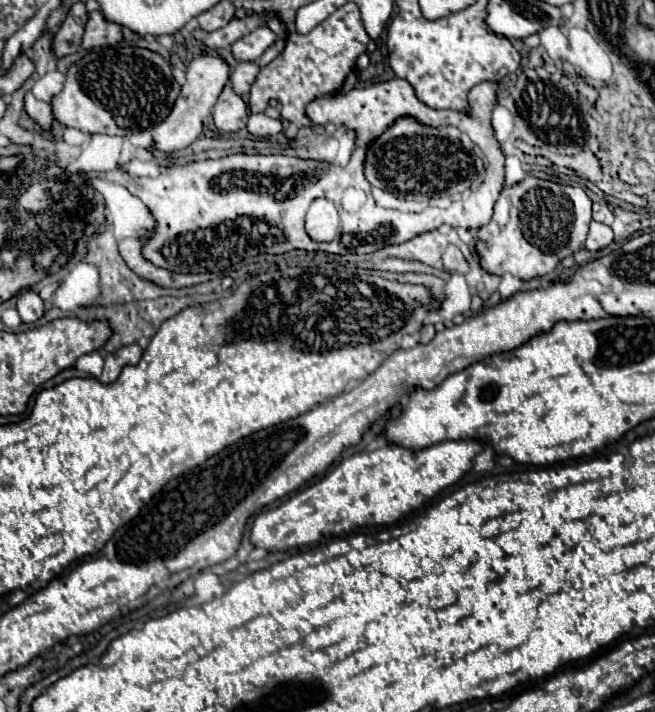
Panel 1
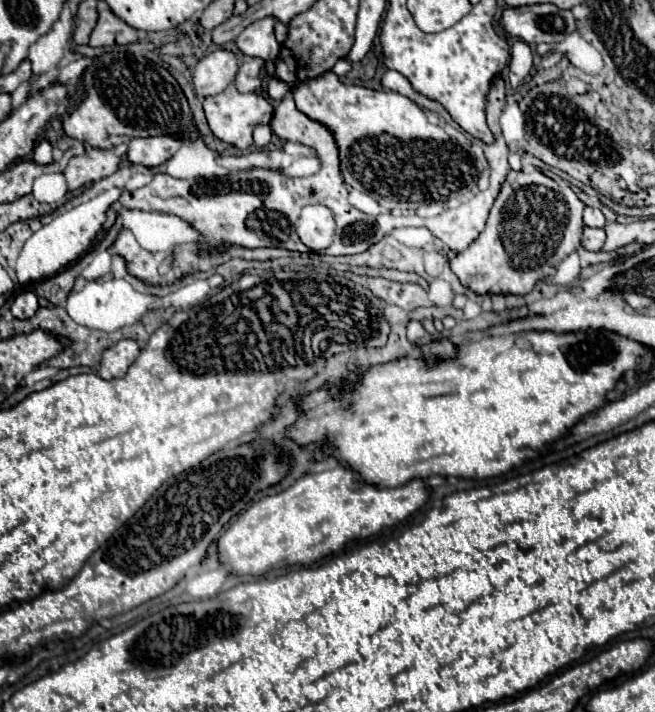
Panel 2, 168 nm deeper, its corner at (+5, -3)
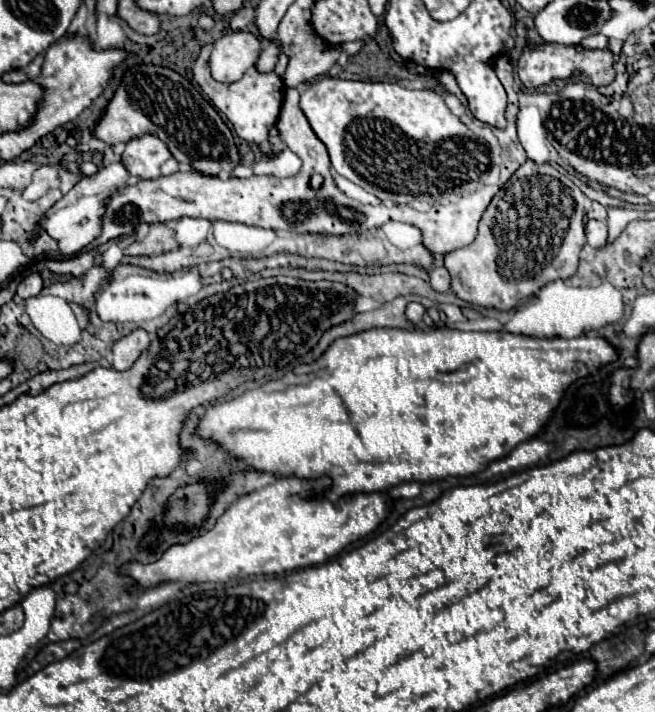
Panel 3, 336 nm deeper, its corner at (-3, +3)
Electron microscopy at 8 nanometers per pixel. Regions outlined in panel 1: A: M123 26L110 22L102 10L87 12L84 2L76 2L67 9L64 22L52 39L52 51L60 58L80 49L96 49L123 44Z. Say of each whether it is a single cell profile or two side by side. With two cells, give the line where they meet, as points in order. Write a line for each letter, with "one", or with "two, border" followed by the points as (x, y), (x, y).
A: two, border (88, 12), (88, 20), (84, 26), (80, 48)

